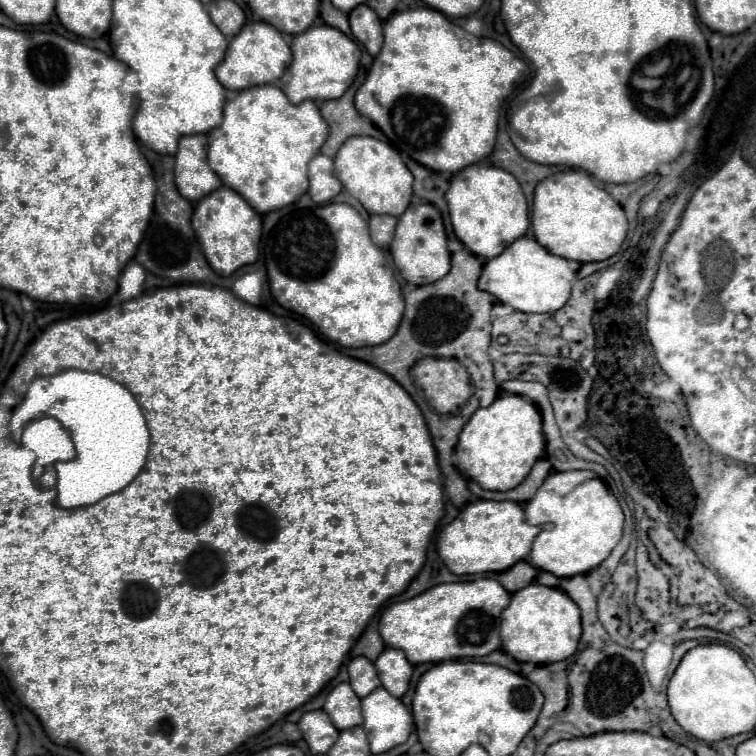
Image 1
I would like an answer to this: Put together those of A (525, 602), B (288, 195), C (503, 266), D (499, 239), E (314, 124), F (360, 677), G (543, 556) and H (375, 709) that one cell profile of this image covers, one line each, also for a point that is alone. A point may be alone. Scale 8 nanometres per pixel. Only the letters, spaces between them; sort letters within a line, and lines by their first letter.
A
B E
C
D
F
G
H

